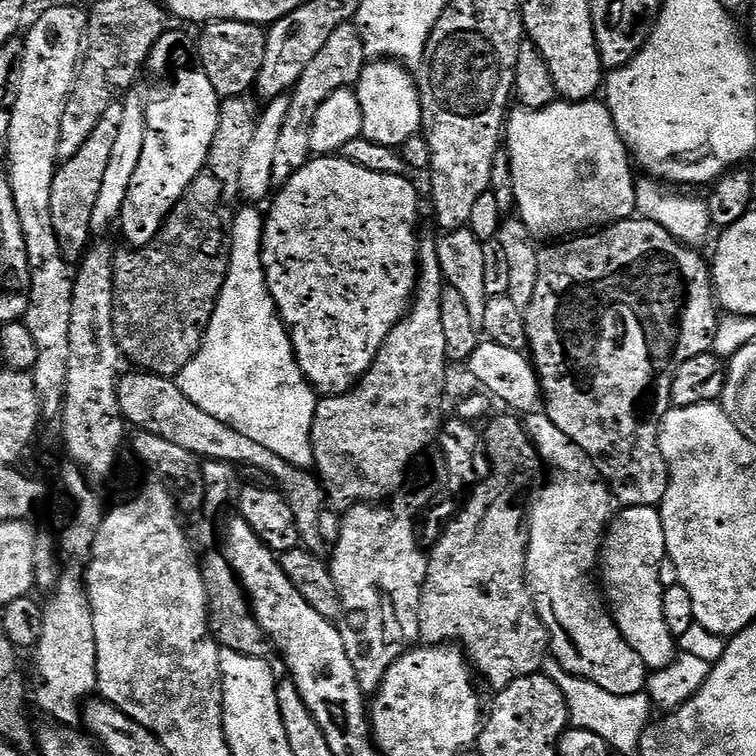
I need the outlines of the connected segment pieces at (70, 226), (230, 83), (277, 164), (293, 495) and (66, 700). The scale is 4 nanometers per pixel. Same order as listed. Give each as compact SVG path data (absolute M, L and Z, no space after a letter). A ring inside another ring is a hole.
M117 102L102 114L94 134L86 146L69 160L63 161L57 167L56 177L50 190L50 218L54 218L54 234L58 234L58 246L62 250L64 259L69 262L79 262L84 259L93 239L91 228L94 206L97 205L98 192L101 189L102 178L109 163L110 153L121 129L123 103Z
M238 20L209 21L197 39L200 64L206 70L210 84L221 99L247 95L255 85L265 58L267 31L259 24Z
M349 22L336 28L326 40L326 45L314 56L313 61L302 72L302 78L292 88L286 126L282 126L282 134L278 134L278 150L274 154L273 185L279 186L287 182L302 166L306 166L310 159L310 142L308 135L312 129L312 119L318 112L322 102L340 88L353 87L364 65L368 62L364 43L355 23Z
M143 370L125 371L116 385L116 397L120 403L120 414L133 429L150 434L158 434L158 438L166 438L166 442L174 442L174 446L182 446L182 450L190 450L190 454L204 460L221 460L233 466L240 463L249 464L269 476L271 483L285 498L296 515L298 530L303 547L317 554L325 551L324 539L320 536L320 513L326 508L326 489L309 469L299 468L286 458L278 458L274 450L266 450L254 438L246 438L246 434L238 434L226 422L218 422L218 418L206 414L177 386L175 379L167 376L156 376L153 372Z
M76 572L59 573L52 596L43 605L44 621L42 622L42 638L34 649L36 655L36 672L40 675L40 689L36 692L36 700L40 708L48 716L53 716L60 726L79 725L82 720L82 701L96 692L96 643L94 642L94 618L90 610L90 602L86 595L86 584Z

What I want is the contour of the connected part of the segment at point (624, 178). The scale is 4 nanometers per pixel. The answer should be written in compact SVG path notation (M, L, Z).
M599 99L578 100L575 102L557 102L545 108L513 107L506 116L506 149L512 159L512 172L514 178L514 198L516 199L515 211L518 218L527 226L532 235L544 242L552 242L557 238L571 238L577 234L587 234L593 230L608 227L620 220L630 220L637 215L636 210L636 180L632 176L633 161L624 139L618 134L614 126L614 118L610 114L607 103Z

